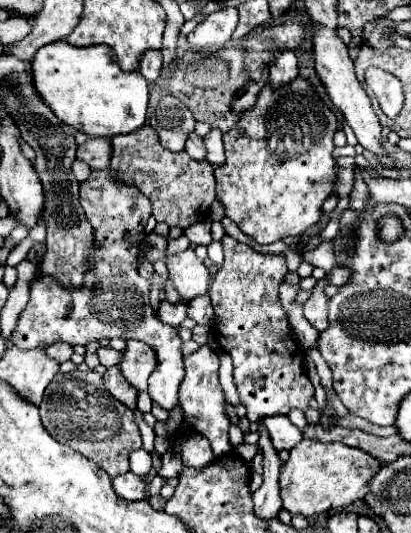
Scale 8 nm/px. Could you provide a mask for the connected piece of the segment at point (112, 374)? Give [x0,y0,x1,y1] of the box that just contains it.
[102,369,138,409]

